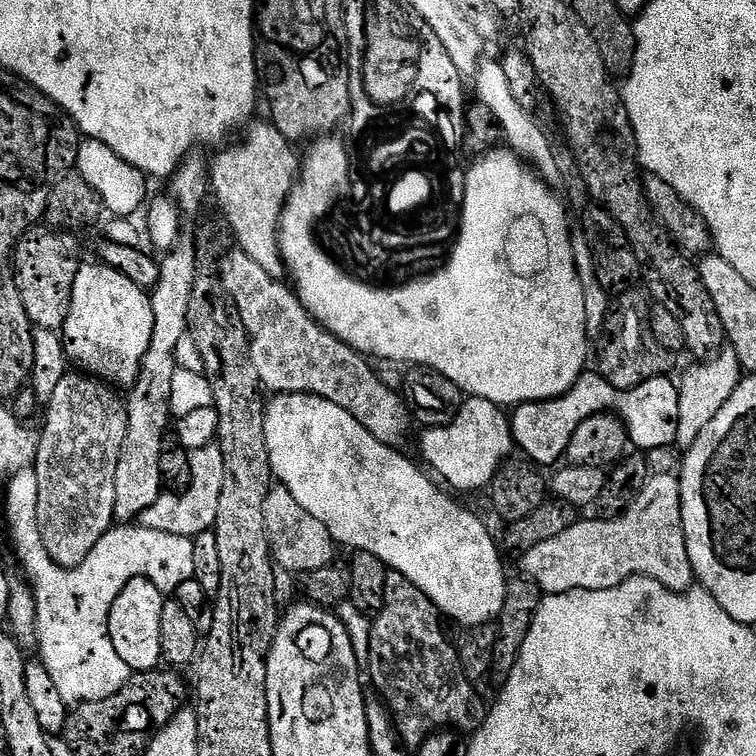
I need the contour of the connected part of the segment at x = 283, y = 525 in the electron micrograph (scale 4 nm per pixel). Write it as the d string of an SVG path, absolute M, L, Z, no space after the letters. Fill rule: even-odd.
M283 486L269 488L264 503L264 521L268 545L272 547L272 559L281 569L303 574L327 568L333 563L332 555L338 551L330 530L314 514L306 511L294 498L294 494Z

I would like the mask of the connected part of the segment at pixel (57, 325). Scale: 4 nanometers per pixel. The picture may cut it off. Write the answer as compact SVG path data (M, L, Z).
M46 224L31 228L13 253L15 286L21 295L22 306L32 324L43 331L61 331L72 305L73 285L82 265L79 242L70 234L56 232Z

